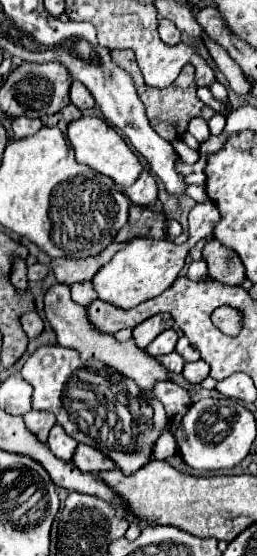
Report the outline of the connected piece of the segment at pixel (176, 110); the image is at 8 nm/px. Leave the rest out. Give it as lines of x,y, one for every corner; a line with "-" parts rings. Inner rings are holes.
125,49
125,51
111,51
111,57
115,63
119,63
121,67
125,67
133,81
135,81
135,87
137,87
137,93
141,97
141,101
145,103
145,109
147,109
147,117
151,121
151,127
167,141
171,139
177,139
181,137
185,131
187,131
187,123
193,119
193,117
202,117
208,121
215,115
215,111
211,107
207,107
199,97
197,97
197,85
195,85
195,69
193,65
185,65
181,75
175,79
173,85
169,85
167,89
155,89
155,87
149,87
145,81
143,81
143,75
137,67
137,61
135,61
135,55
133,51

